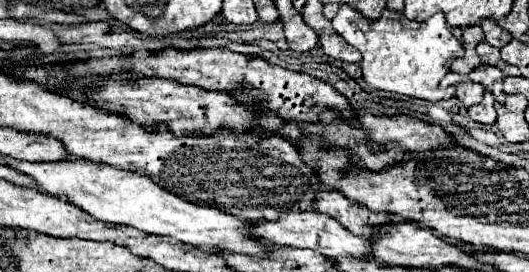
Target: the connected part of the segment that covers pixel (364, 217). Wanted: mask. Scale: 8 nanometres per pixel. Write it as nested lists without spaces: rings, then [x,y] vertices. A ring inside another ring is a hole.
[[[340,191],[318,193],[318,201],[314,201],[314,211],[336,219],[350,233],[366,239],[376,235],[376,227],[384,227],[388,221],[386,213],[372,213],[364,205],[344,197]]]

